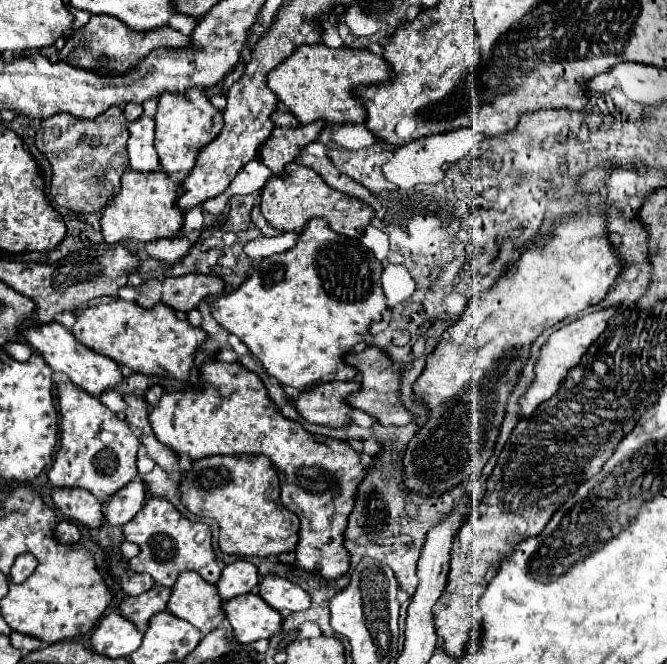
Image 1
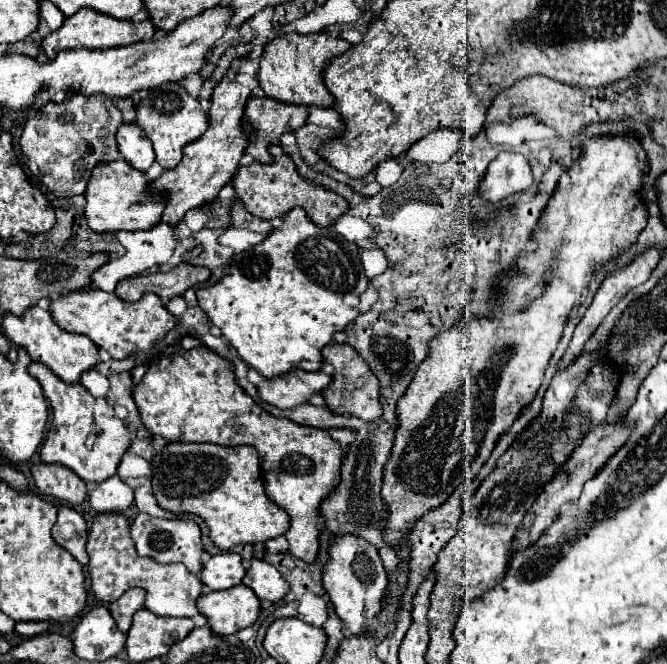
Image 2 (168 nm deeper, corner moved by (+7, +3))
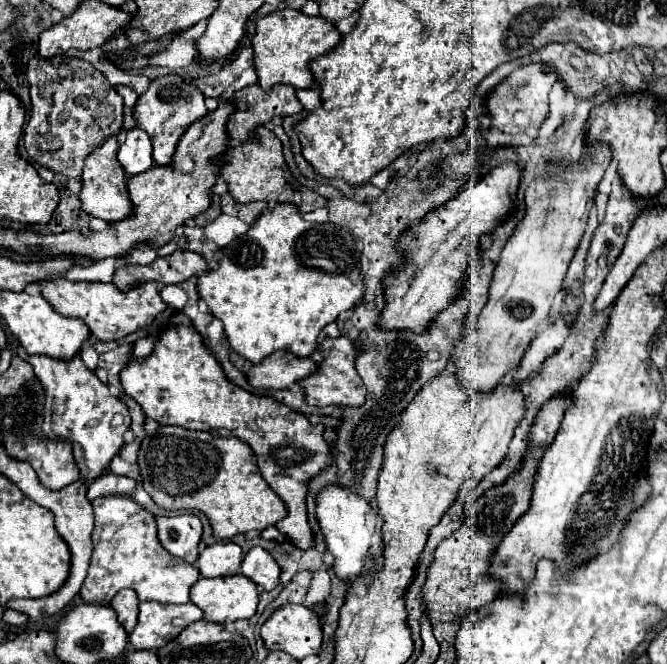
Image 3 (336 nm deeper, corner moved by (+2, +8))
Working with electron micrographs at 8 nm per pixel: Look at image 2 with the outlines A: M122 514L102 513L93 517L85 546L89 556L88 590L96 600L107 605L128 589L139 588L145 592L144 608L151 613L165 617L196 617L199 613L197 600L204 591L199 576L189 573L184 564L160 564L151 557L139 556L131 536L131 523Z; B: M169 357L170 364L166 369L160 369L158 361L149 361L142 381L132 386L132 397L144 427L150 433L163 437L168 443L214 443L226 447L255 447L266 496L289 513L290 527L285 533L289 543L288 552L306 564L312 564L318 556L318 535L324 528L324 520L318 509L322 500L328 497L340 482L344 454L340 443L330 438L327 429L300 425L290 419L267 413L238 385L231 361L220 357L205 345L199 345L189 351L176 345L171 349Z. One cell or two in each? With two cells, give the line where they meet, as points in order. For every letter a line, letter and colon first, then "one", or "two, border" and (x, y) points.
A: one
B: one

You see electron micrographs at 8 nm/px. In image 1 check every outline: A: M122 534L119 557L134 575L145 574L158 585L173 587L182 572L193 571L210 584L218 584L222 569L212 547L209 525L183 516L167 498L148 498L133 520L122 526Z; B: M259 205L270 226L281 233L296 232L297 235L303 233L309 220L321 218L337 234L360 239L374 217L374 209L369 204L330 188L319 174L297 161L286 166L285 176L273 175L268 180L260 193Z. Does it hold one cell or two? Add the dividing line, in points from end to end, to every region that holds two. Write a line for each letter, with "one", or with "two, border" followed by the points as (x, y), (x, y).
A: two, border (123, 540), (133, 542), (139, 549), (135, 555), (126, 561)
B: one

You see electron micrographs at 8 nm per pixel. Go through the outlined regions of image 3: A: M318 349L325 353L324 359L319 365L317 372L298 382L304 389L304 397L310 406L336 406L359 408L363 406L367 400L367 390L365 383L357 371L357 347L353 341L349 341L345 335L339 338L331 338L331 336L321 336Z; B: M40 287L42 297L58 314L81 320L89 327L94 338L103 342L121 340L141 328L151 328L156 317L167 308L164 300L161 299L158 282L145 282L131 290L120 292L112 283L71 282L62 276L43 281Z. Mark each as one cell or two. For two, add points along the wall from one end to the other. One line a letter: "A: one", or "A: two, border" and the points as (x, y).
A: one
B: one

